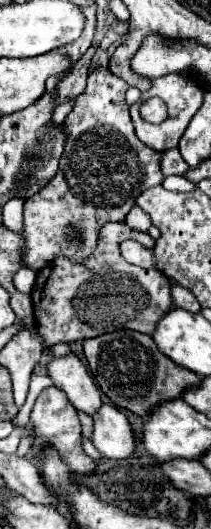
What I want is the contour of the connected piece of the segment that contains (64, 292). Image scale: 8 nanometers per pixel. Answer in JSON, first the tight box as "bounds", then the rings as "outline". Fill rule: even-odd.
{"bounds":[32,223,172,349],"outline":[[[106,223],[98,233],[94,253],[84,263],[74,263],[66,255],[56,255],[38,271],[32,303],[38,325],[36,331],[42,335],[46,349],[54,343],[74,343],[118,329],[134,329],[142,333],[154,331],[158,317],[162,317],[172,305],[170,281],[156,267],[142,269],[128,263],[118,249],[126,239],[134,239],[148,249],[154,247],[154,239],[148,233],[138,233],[126,223]]]}

